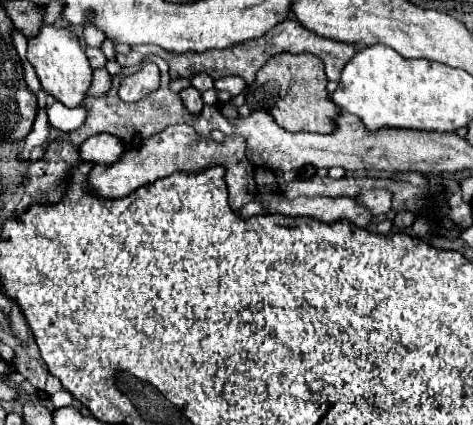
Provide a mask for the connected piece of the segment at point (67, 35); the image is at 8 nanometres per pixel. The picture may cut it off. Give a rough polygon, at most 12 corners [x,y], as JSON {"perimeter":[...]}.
{"perimeter":[[42,26],[28,40],[42,88],[80,106],[90,62],[70,28]]}

